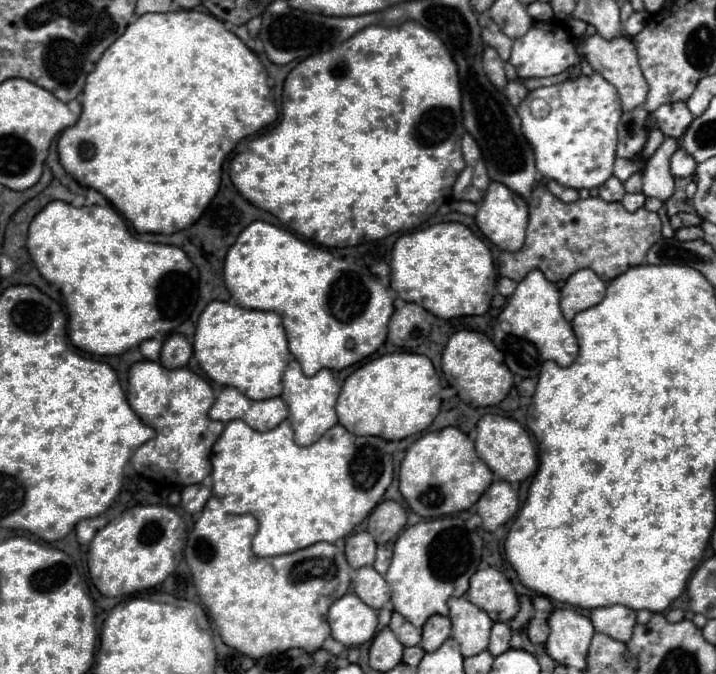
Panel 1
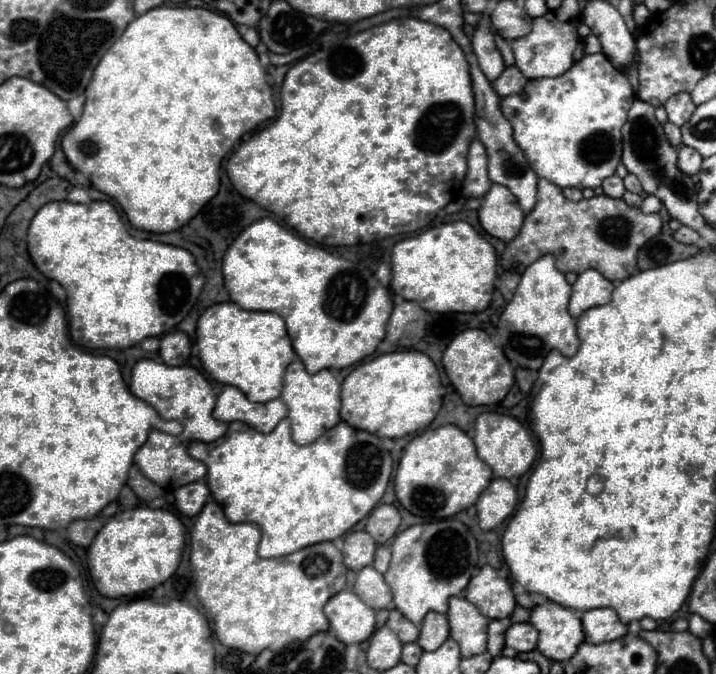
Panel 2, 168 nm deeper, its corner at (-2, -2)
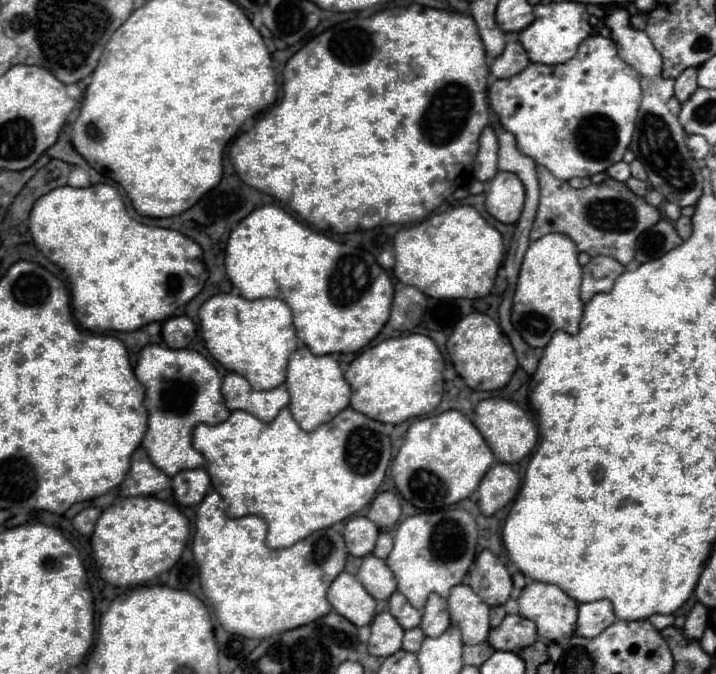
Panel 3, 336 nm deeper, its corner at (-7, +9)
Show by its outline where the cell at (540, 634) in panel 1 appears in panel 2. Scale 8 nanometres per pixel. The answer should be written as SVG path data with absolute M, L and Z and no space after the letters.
M511 624L505 632L505 648L531 652L537 646L537 630L531 624Z

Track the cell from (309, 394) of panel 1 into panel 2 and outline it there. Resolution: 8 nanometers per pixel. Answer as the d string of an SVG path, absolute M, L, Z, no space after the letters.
M295 360L287 366L284 375L283 390L277 399L283 400L289 408L289 422L291 422L291 434L295 444L311 444L321 436L325 430L333 428L341 422L339 408L341 408L341 383L338 372L332 369L323 369L317 374L309 374L301 360Z

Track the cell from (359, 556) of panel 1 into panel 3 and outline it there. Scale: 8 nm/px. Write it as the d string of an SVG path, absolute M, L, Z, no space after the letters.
M368 517L348 519L348 523L344 527L344 539L346 539L348 553L354 557L370 555L376 545L378 535L380 535L380 529Z

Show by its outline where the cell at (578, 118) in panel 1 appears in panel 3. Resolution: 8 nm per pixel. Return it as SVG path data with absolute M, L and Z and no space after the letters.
M590 35L586 37L586 41L582 41L582 45L578 47L578 53L562 63L562 65L540 65L540 63L530 63L522 73L510 77L510 79L498 79L490 85L488 89L488 101L490 101L490 107L492 111L500 117L500 123L504 129L508 129L510 133L516 135L516 141L518 141L518 149L532 157L538 165L544 165L546 169L550 169L554 173L554 177L562 179L562 181L568 181L572 177L592 177L596 173L602 173L606 171L610 165L622 161L628 145L630 145L630 139L632 139L632 131L634 131L634 121L636 121L636 113L638 113L638 105L640 105L640 75L630 69L630 65L626 65L620 57L618 57L618 51L616 51L616 45L612 39L606 39L602 35Z

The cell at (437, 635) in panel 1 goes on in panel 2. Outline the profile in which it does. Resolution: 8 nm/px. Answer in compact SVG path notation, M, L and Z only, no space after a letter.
M429 612L421 622L421 634L419 634L419 646L423 650L439 648L449 638L449 624L443 614Z

